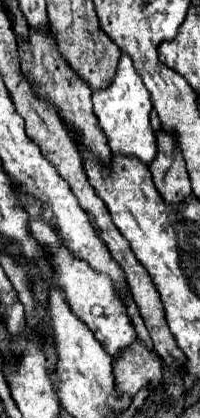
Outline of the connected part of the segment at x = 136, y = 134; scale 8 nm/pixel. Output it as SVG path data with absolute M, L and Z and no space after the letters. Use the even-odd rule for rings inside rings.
M125 53L121 55L113 81L107 87L93 93L93 107L101 123L101 129L107 135L109 147L115 155L133 155L143 163L151 163L155 159L157 145L155 145L153 129L149 125L149 113L153 105L151 105L149 91L145 89L141 75L135 71L129 55Z

